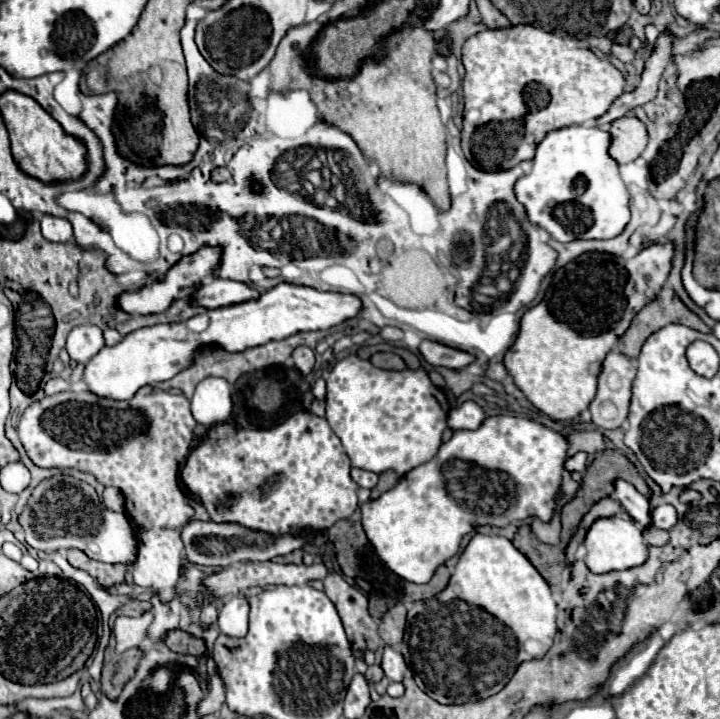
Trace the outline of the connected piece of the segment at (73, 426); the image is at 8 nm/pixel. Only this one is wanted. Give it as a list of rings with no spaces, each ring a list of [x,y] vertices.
[[[155,387],[139,389],[131,401],[115,401],[99,397],[91,391],[65,391],[33,403],[29,409],[25,409],[19,421],[19,439],[35,465],[79,469],[93,475],[105,487],[113,485],[121,489],[125,497],[125,511],[129,513],[133,527],[137,527],[139,553],[133,569],[135,583],[153,589],[163,603],[171,603],[177,597],[179,561],[183,551],[183,541],[177,529],[193,519],[195,513],[179,483],[179,471],[191,451],[195,427],[197,421],[189,411],[189,399],[183,393],[167,393]]]

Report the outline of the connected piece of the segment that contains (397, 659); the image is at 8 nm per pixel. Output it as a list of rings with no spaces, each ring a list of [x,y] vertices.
[[[385,647],[381,667],[385,671],[385,677],[389,677],[392,682],[402,682],[407,670],[407,664],[401,653],[393,647]]]

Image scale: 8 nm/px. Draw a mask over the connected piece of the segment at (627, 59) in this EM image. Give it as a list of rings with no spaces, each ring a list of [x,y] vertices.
[[[613,43],[611,55],[617,57],[619,61],[623,61],[623,63],[631,63],[633,57],[635,57],[635,53],[633,53],[633,49],[629,45],[619,45],[619,43]]]

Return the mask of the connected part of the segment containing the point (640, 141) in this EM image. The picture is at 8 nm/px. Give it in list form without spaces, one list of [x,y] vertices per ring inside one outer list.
[[[621,117],[611,123],[609,155],[617,163],[629,163],[637,159],[647,145],[647,129],[637,117]]]

